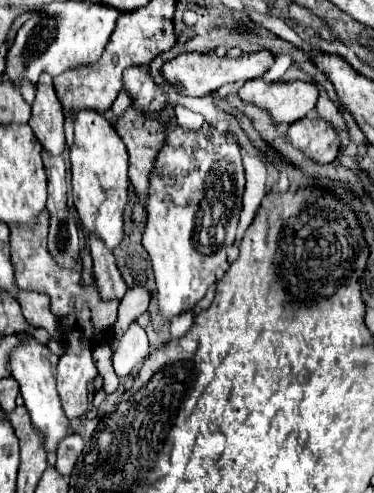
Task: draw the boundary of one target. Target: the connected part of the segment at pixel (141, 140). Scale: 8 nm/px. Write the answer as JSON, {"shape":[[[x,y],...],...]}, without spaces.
{"shape":[[[130,106],[118,120],[116,132],[128,148],[128,176],[136,190],[146,194],[148,174],[152,170],[152,158],[164,142],[164,128],[154,118],[146,118],[134,106]]]}

